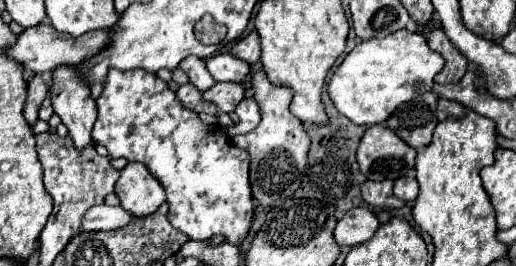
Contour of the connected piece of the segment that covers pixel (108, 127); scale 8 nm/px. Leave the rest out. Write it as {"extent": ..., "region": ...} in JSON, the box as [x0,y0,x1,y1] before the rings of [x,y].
{"extent":[93,69,255,245],"region":[[[109,69],[103,93],[97,99],[99,117],[93,127],[93,141],[109,151],[109,157],[125,157],[127,161],[143,163],[151,175],[163,185],[169,203],[169,221],[175,229],[197,241],[207,241],[221,235],[225,241],[239,245],[253,219],[255,201],[249,187],[249,153],[235,147],[221,125],[205,125],[197,113],[179,105],[175,93],[157,75],[137,69],[119,71]]]}

